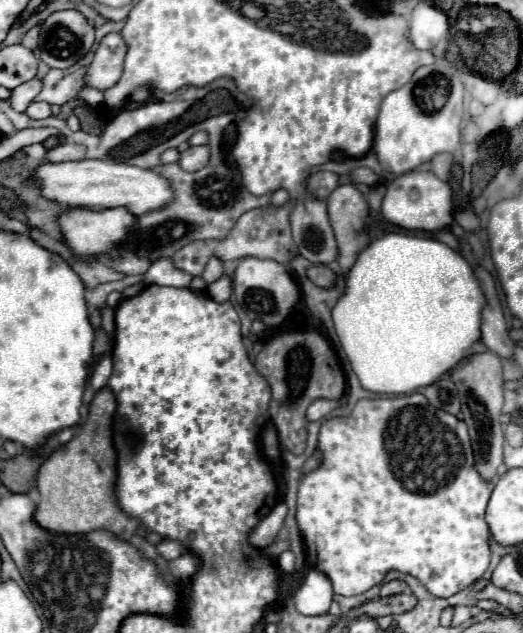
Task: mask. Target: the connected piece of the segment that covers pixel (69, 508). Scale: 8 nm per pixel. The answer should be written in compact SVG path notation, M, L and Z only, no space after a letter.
M102 387L90 403L88 421L82 423L80 435L54 451L38 471L40 503L36 509L36 523L48 531L60 533L88 533L108 529L116 537L128 539L138 529L138 519L126 515L116 501L116 451L112 445L112 415L116 411L116 397L110 387Z

